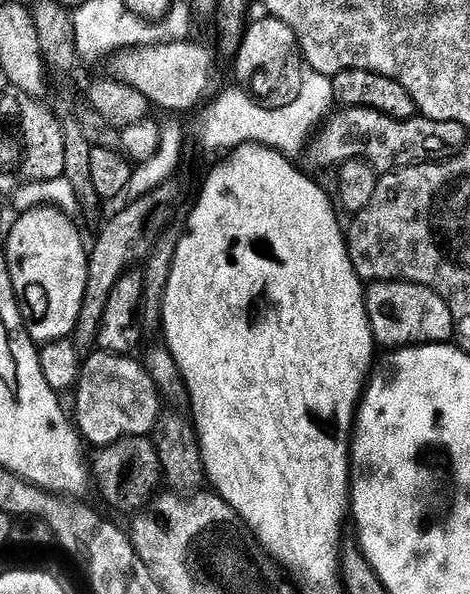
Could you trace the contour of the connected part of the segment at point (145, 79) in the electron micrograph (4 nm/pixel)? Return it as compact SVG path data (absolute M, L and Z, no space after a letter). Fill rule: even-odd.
M188 39L167 40L123 52L119 56L121 80L140 90L155 108L158 106L166 111L188 111L194 108L201 101L208 85L217 50L190 42Z

